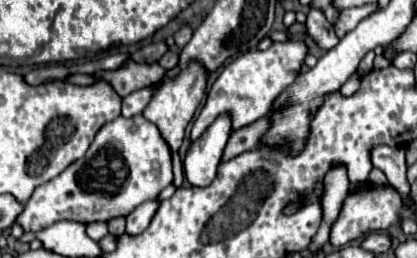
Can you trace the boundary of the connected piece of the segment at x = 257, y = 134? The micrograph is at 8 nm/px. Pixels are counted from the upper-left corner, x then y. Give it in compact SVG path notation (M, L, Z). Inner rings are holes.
M275 111L267 113L265 117L261 117L259 121L247 125L247 127L231 133L231 137L229 137L227 145L225 145L225 151L223 151L221 161L229 161L229 159L233 159L233 157L237 157L237 155L241 155L241 153L257 147L259 141L261 141L261 137L267 133L267 129L269 129L269 125L271 125L273 113L275 113Z

